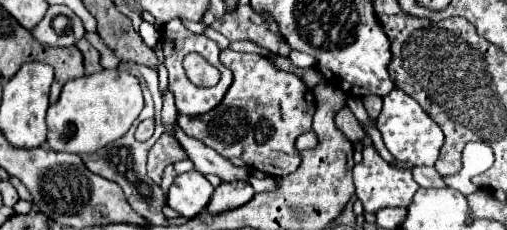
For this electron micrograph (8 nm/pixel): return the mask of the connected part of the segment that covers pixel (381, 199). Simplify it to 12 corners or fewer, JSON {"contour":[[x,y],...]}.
{"contour":[[373,146],[353,168],[357,198],[379,208],[411,204],[419,190],[409,170]]}

